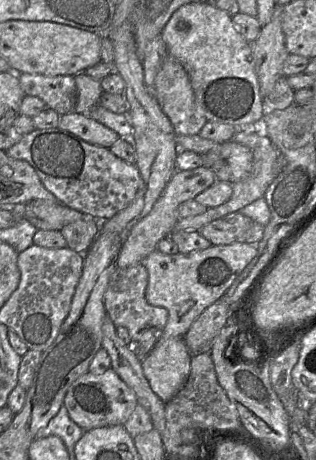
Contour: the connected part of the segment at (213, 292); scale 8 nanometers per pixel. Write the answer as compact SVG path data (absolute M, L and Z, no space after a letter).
M247 243L212 245L205 250L189 254L177 253L167 255L155 249L140 263L145 266L148 272L148 285L145 292L147 302L153 306L165 308L169 313L168 322L160 334L156 345L142 359L142 369L151 389L165 403L168 403L177 395L190 374L192 354L184 342L184 336L188 329L209 306L223 297L237 277L253 261L256 254L257 244Z

